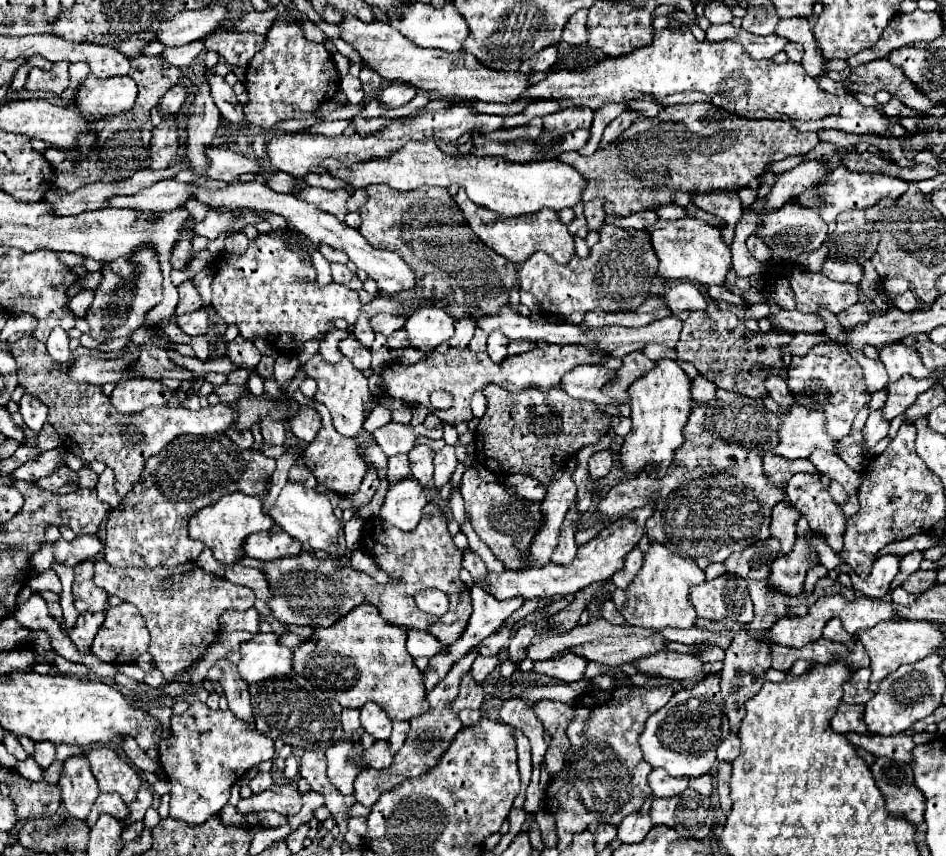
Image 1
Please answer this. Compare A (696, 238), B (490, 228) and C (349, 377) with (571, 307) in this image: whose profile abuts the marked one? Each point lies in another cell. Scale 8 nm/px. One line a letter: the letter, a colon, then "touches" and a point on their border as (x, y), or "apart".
A: touches (655, 253)
B: touches (549, 256)
C: apart

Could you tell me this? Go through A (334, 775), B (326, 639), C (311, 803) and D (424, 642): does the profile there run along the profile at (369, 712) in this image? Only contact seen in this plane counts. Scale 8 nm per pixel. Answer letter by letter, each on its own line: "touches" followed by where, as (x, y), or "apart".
A: apart
B: touches (378, 706)
C: apart
D: apart

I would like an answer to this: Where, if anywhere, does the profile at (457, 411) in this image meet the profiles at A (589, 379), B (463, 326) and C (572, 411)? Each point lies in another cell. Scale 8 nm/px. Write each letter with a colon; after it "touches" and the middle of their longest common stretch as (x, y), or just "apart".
A: touches (573, 368)
B: touches (458, 348)
C: touches (520, 390)

